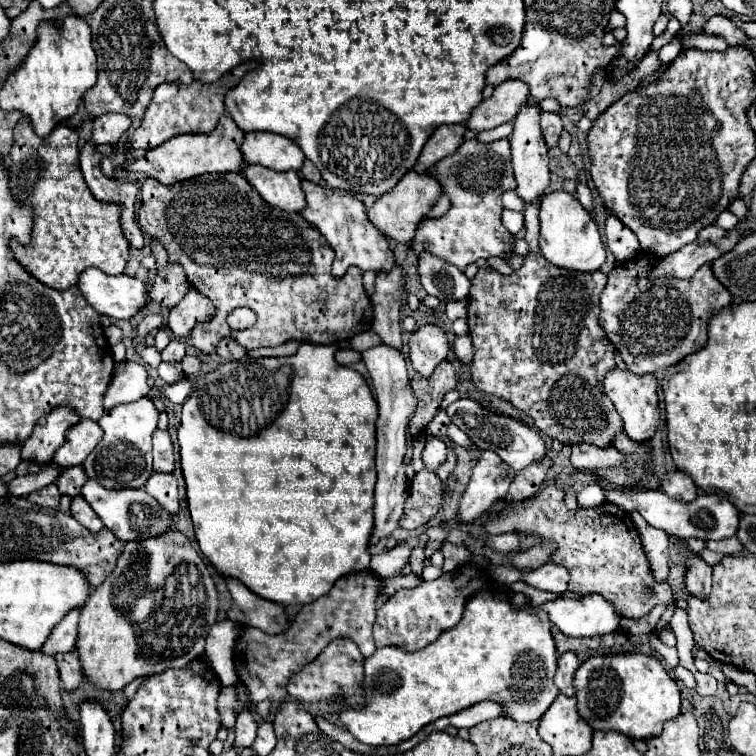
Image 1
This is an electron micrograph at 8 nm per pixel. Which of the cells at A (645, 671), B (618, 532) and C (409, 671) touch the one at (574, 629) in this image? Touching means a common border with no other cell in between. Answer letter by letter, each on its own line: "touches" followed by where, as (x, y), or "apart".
A: apart
B: touches (603, 599)
C: touches (546, 614)

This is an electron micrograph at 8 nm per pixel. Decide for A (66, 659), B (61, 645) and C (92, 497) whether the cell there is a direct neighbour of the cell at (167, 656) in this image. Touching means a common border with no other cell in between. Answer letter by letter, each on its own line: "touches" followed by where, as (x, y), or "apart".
A: touches (79, 662)
B: touches (77, 629)
C: touches (151, 537)

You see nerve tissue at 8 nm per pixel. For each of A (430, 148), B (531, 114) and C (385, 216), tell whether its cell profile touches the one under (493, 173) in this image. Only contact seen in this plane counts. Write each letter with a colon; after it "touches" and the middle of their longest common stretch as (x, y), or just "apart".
A: touches (445, 156)
B: touches (511, 165)
C: touches (437, 179)

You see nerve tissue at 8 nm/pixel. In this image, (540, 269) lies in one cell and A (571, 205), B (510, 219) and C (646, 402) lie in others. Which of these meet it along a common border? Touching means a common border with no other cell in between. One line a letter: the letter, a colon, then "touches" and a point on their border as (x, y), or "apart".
A: touches (547, 259)
B: touches (524, 219)
C: touches (611, 399)

